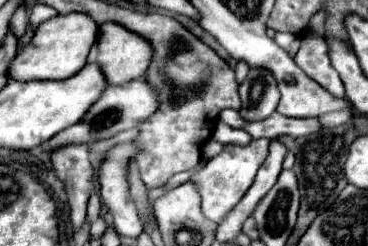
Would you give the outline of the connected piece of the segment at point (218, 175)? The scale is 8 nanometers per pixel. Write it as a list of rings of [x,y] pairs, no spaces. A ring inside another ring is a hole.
[[[267,138],[251,140],[245,146],[225,144],[221,154],[213,156],[211,160],[207,160],[207,164],[203,168],[199,168],[197,172],[191,174],[189,182],[193,182],[197,186],[197,192],[201,194],[201,210],[209,220],[213,220],[213,222],[221,220],[245,196],[245,192],[253,184],[253,178],[255,178],[259,166],[263,164],[268,155],[269,144],[270,140]]]

